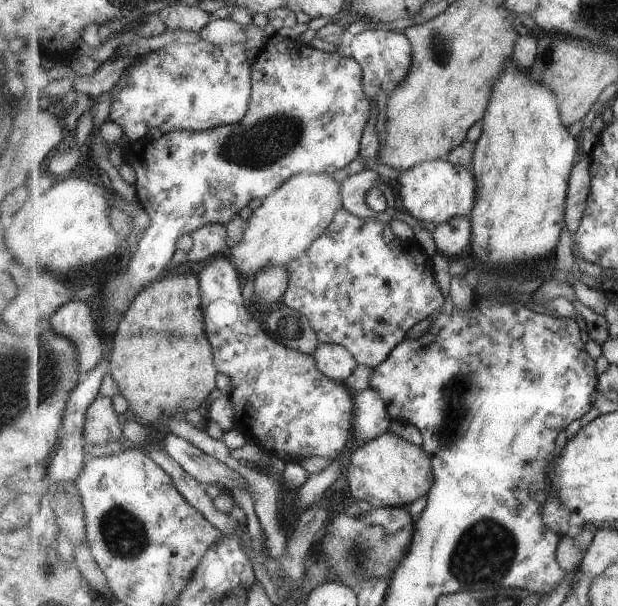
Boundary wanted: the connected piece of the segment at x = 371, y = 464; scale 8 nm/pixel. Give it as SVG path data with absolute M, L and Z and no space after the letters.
M388 432L355 448L347 465L347 481L353 501L369 502L373 509L406 508L417 499L426 498L435 482L430 454L395 433Z

